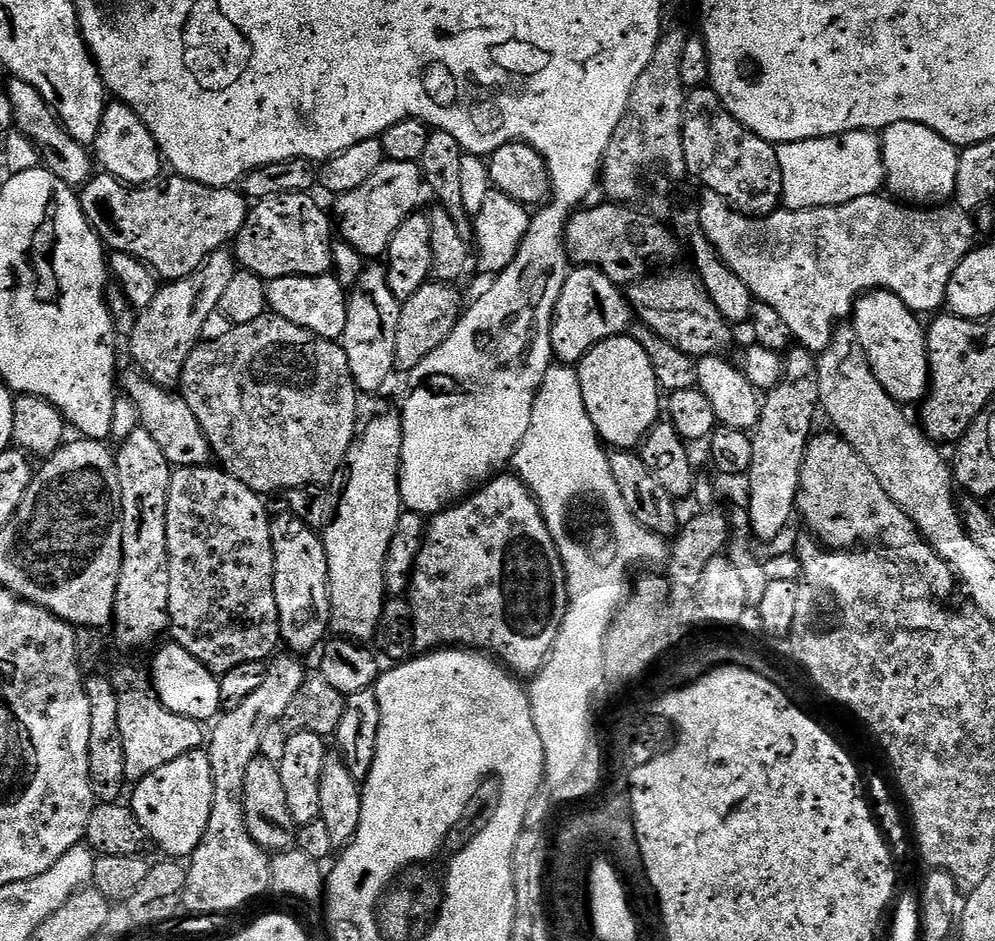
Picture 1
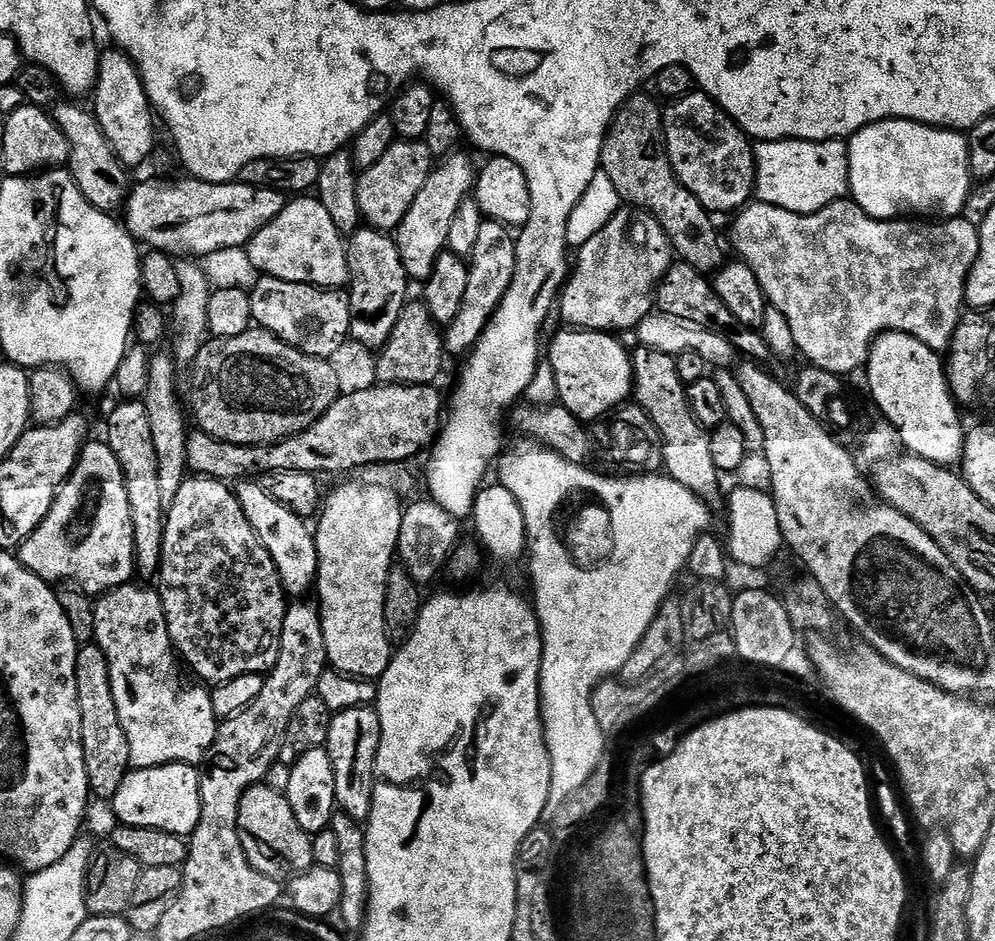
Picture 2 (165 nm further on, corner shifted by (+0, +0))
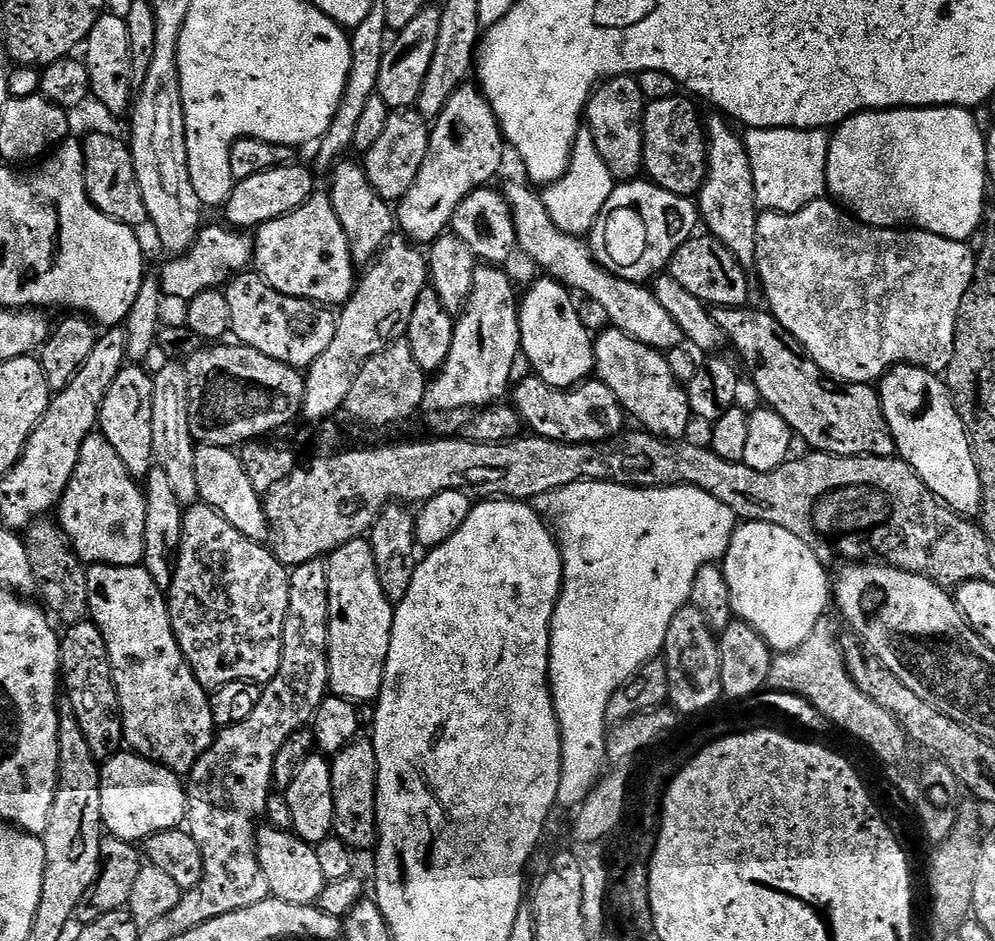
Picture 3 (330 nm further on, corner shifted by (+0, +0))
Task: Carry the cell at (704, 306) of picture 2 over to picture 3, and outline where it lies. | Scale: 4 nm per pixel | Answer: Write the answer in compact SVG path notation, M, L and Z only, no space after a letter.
M752 306L743 308L712 308L712 317L718 326L728 335L729 345L744 359L748 372L752 375L752 384L760 391L771 411L780 415L797 437L800 436L809 445L809 449L826 452L829 456L883 456L891 457L896 452L896 443L890 434L890 426L884 417L879 391L866 384L845 384L826 378L823 370L809 360L800 344L774 318L771 312L755 312Z

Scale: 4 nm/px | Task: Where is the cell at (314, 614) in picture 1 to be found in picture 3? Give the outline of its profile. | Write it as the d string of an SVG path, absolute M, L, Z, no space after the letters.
M205 444L197 447L196 469L198 470L198 494L203 503L211 506L234 530L246 534L251 540L267 541L270 536L268 514L261 493L250 486L250 478L246 478L246 470L242 466L239 455L231 448L219 448Z

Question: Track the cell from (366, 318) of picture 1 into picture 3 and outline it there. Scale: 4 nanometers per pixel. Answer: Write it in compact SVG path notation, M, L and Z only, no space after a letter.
M341 162L332 170L330 199L334 206L334 214L338 214L338 222L342 222L342 230L346 230L353 265L368 266L383 252L397 231L396 213L393 205L382 199L374 190L374 186L370 186L370 178L363 163L348 163Z

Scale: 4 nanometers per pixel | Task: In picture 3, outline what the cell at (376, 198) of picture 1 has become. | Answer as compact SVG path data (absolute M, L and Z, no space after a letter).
M396 110L389 115L385 133L382 134L382 138L378 138L378 142L374 142L374 146L362 160L370 178L370 186L374 186L374 190L382 199L399 202L410 190L410 186L414 186L418 170L422 170L422 162L426 162L429 135L429 121L419 112Z

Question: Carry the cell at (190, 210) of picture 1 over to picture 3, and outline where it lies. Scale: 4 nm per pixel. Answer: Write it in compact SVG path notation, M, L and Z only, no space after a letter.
M293 162L239 181L232 189L232 197L222 209L222 215L229 220L225 221L236 230L255 230L274 218L282 218L298 210L317 191L317 177L313 169L308 168L303 168L299 162Z

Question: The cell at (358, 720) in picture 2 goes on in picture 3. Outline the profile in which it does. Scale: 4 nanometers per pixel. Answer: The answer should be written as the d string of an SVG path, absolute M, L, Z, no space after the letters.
M357 742L332 761L332 793L336 806L335 835L353 850L375 849L380 834L377 819L378 752L371 743Z

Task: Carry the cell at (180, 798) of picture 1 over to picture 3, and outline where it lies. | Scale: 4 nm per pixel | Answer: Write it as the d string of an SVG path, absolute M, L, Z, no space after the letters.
M121 750L103 761L100 789L104 828L120 840L143 842L159 832L181 827L188 815L185 781L177 773L131 750Z

